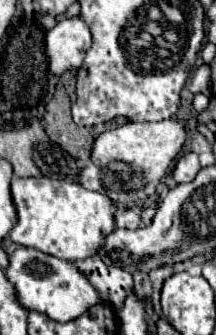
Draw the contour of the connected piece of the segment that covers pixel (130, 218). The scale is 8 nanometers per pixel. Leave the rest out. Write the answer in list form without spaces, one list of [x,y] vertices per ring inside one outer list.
[[[130,208],[120,210],[120,212],[116,214],[116,226],[118,226],[118,228],[136,230],[136,228],[140,226],[140,216],[138,216],[134,210],[130,210]]]

